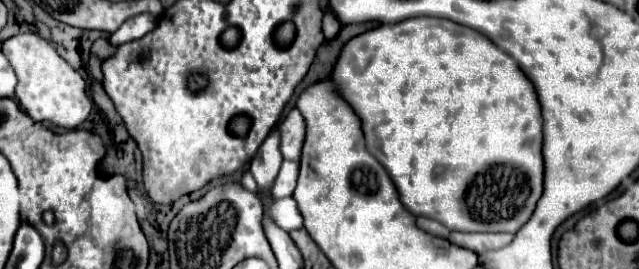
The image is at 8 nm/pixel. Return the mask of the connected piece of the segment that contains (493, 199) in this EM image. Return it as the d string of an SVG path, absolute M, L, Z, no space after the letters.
M414 17L394 25L380 25L372 31L366 31L350 39L344 45L342 55L338 57L338 63L332 71L332 79L340 95L354 107L356 115L362 119L368 151L384 165L384 169L388 171L390 179L394 181L400 193L400 201L410 213L436 219L450 231L488 231L488 233L516 233L532 217L536 203L542 195L542 179L544 179L542 113L538 95L534 91L532 81L520 71L518 63L500 47L496 47L486 35L468 29L464 25L458 25L450 19L438 19L438 17Z

